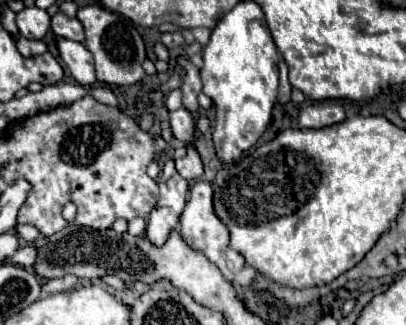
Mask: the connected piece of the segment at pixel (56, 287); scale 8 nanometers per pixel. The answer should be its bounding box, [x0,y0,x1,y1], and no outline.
[42,275,78,293]

